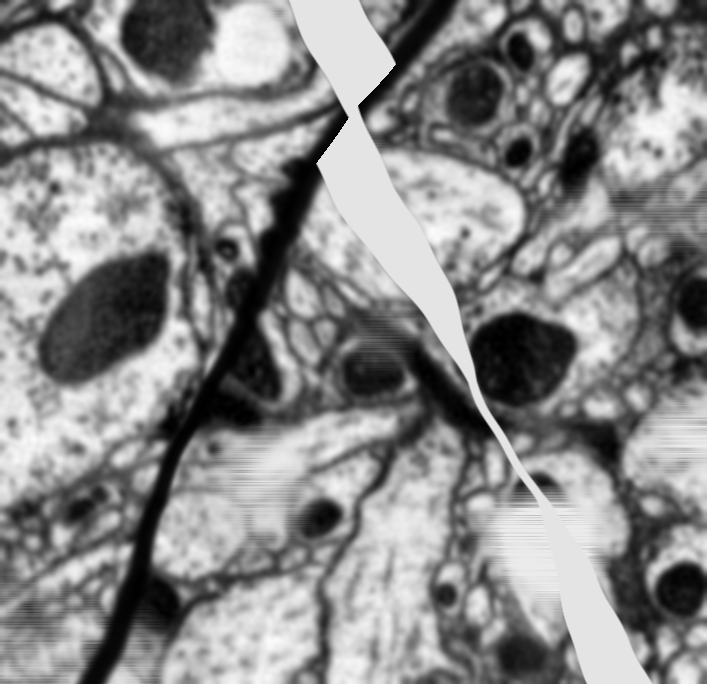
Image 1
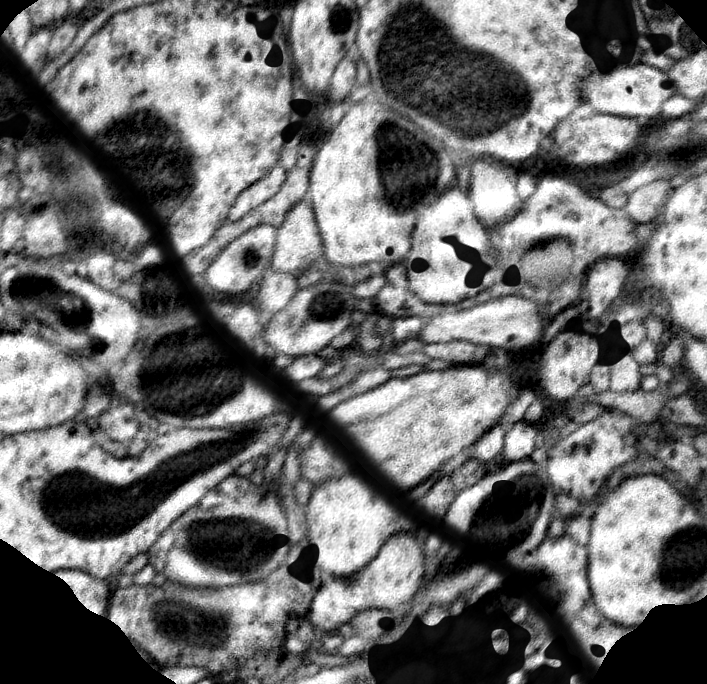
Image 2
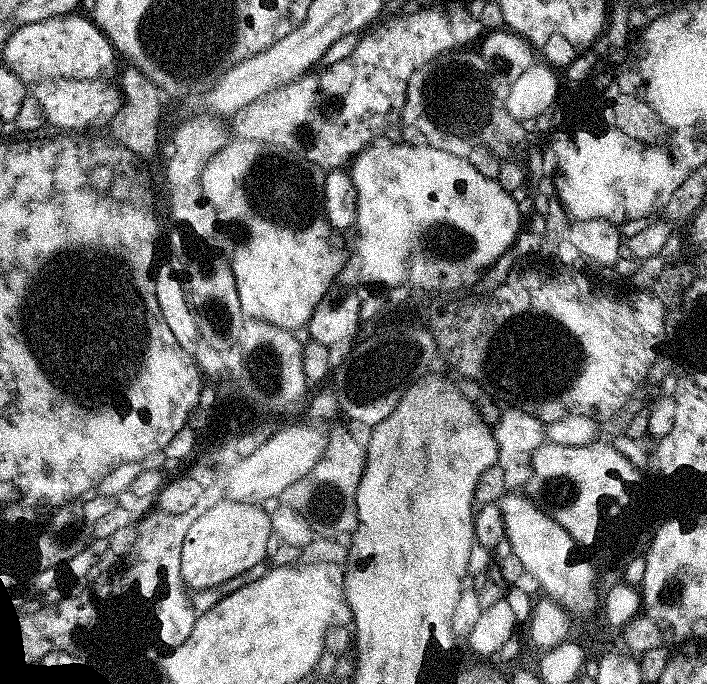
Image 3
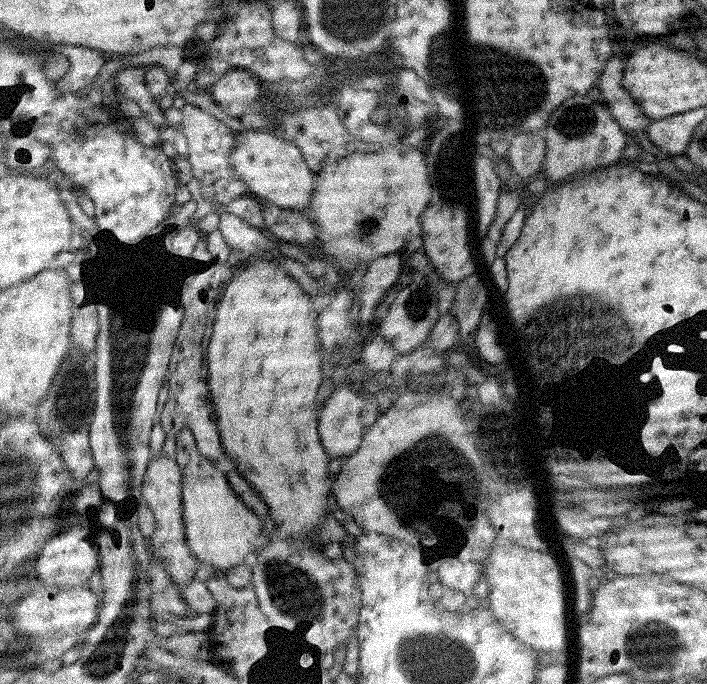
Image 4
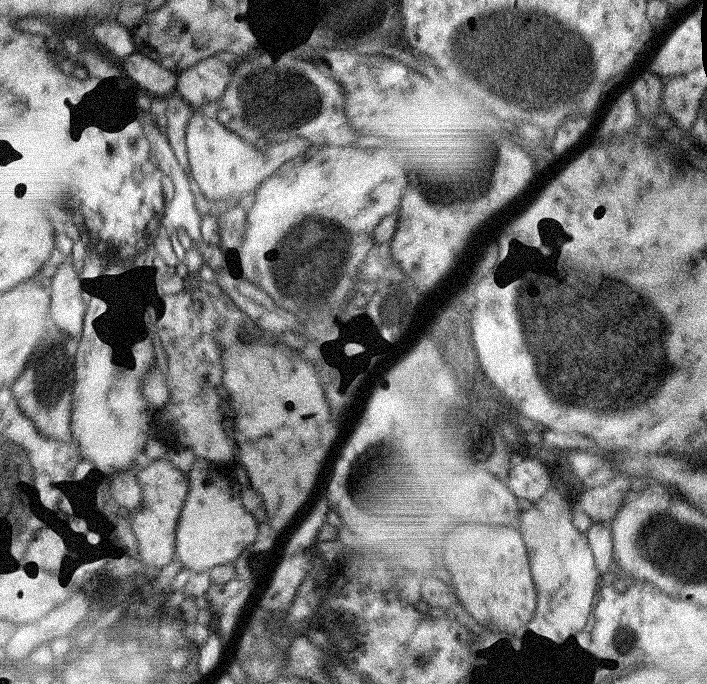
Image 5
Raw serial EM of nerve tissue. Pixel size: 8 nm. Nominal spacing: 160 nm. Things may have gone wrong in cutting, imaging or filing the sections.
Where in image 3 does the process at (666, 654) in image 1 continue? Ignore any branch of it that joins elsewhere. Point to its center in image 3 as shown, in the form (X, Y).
(642, 636)

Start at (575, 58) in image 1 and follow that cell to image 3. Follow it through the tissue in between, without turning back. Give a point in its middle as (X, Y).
(534, 93)

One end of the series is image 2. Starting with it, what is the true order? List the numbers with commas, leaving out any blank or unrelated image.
2, 4, 5, 3, 1

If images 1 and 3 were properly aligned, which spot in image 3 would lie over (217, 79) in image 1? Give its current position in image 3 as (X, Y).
(236, 39)

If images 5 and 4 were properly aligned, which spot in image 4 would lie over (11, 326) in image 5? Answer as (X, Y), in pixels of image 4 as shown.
(13, 312)

